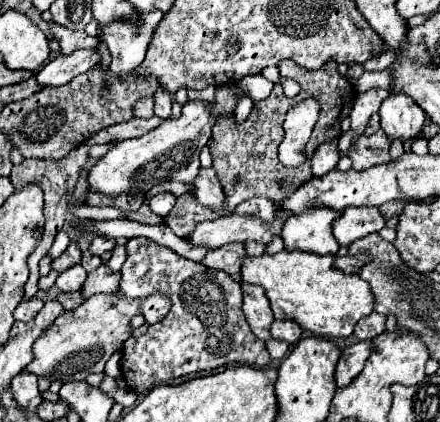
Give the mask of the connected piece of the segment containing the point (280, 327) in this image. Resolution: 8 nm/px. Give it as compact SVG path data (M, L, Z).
M274 321L272 323L272 337L276 337L276 339L282 339L292 345L300 339L300 335L302 335L302 329L294 321Z

